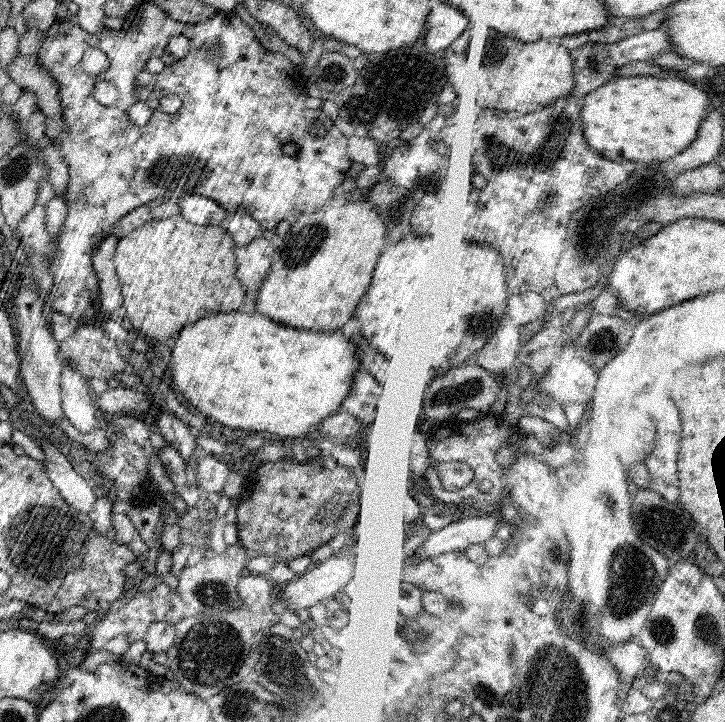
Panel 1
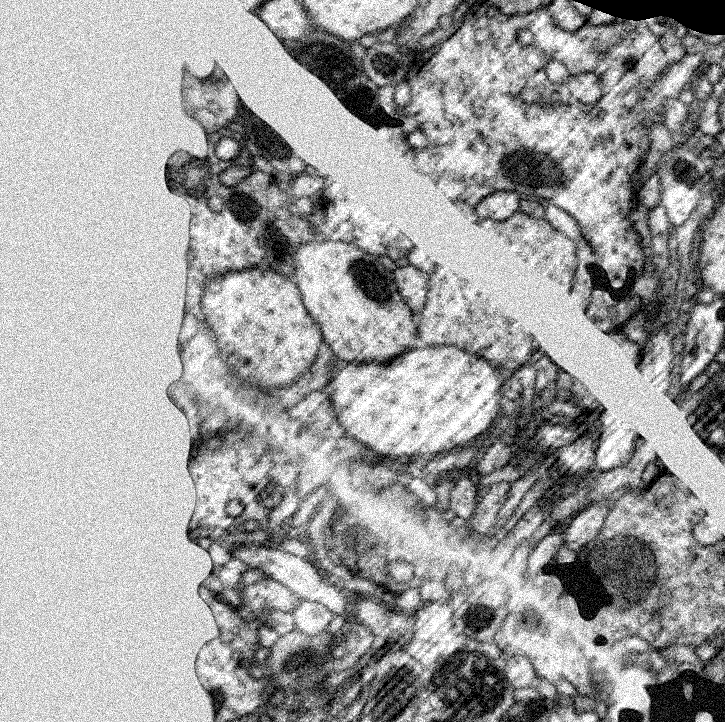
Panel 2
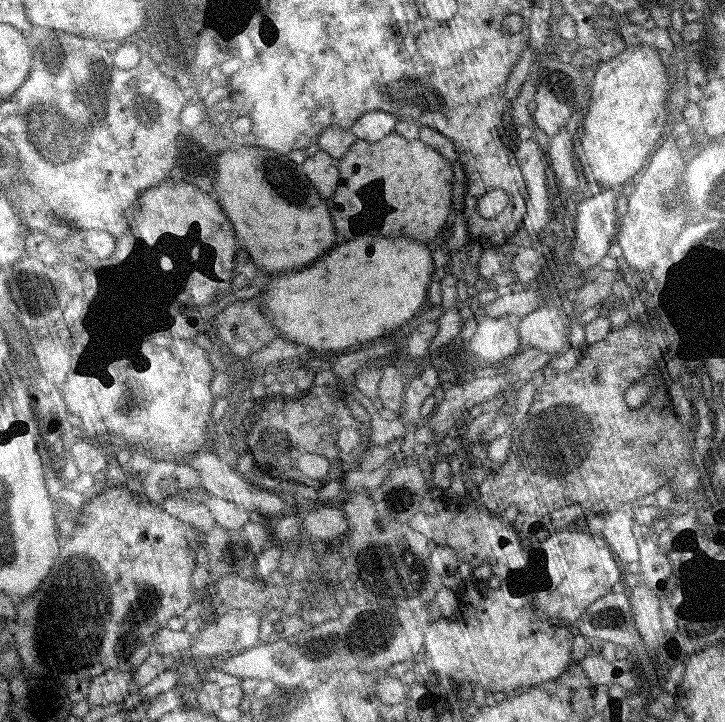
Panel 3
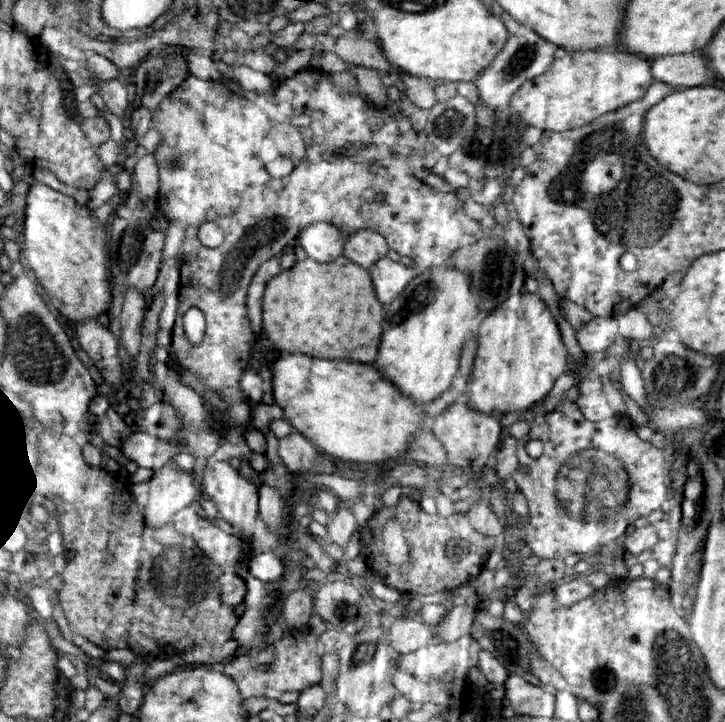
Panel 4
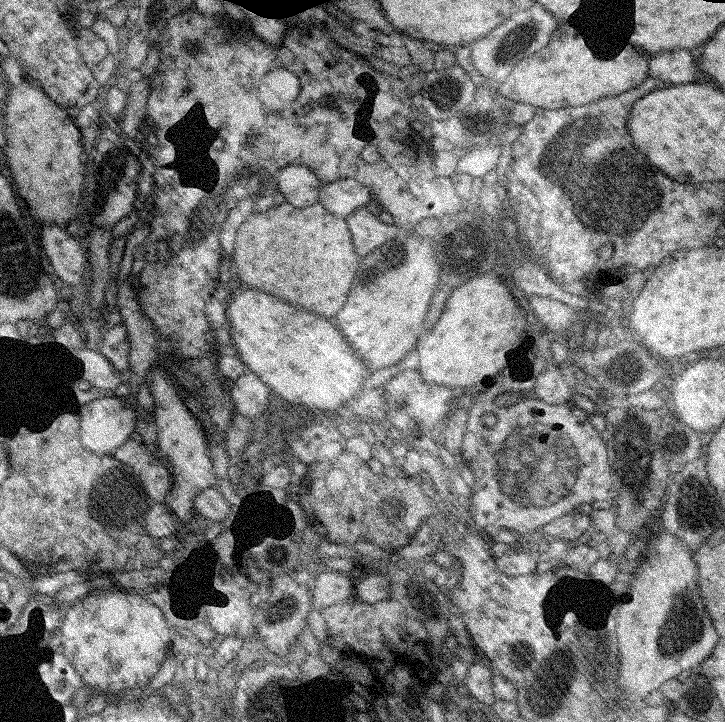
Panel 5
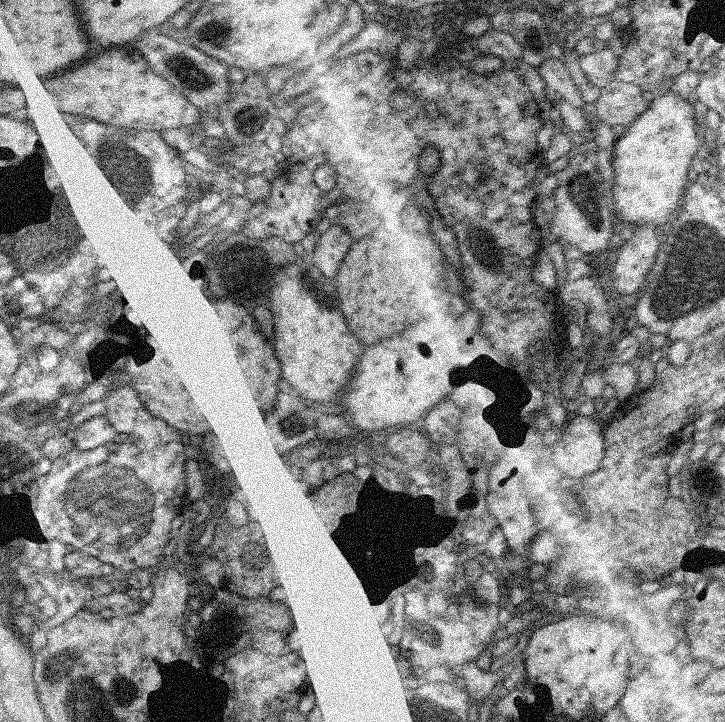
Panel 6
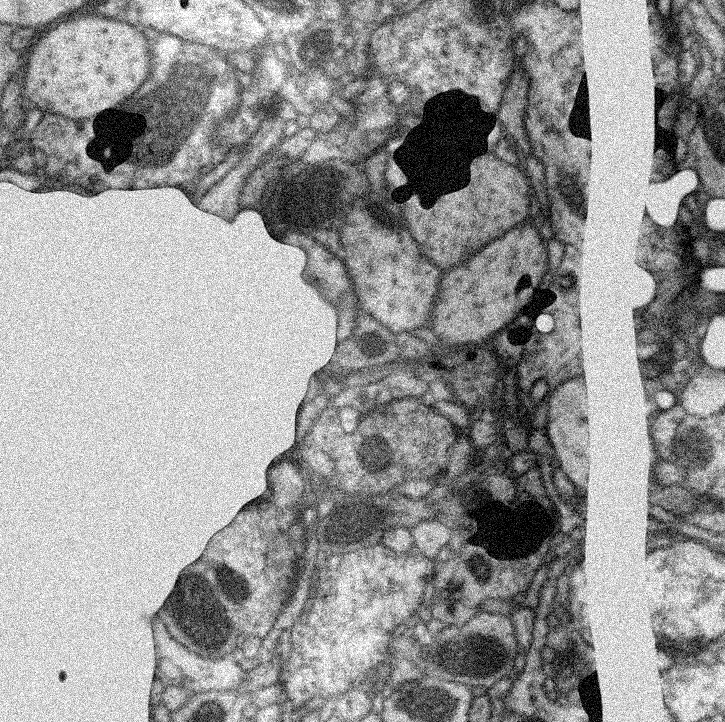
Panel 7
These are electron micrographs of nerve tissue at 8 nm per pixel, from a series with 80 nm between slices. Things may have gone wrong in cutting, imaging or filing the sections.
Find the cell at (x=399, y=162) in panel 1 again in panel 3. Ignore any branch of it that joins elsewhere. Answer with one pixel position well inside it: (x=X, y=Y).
(x=88, y=144)

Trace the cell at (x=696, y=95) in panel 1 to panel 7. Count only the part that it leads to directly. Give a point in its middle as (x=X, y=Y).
(x=85, y=67)

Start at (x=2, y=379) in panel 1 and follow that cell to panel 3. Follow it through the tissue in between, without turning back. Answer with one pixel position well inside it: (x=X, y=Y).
(x=596, y=222)

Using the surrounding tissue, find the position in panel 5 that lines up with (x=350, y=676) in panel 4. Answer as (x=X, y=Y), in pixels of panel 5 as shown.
(x=271, y=622)

